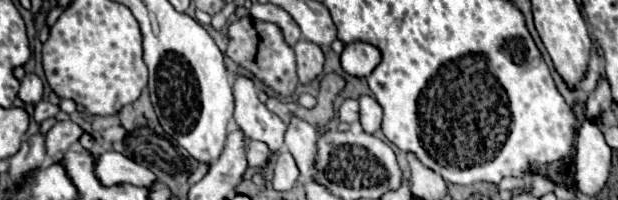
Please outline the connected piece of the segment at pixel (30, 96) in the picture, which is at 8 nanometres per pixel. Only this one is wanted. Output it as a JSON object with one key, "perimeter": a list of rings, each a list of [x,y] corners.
{"perimeter":[[[27,74],[21,80],[21,88],[19,88],[19,98],[25,104],[37,104],[41,100],[43,94],[43,82],[39,80],[37,74]]]}

